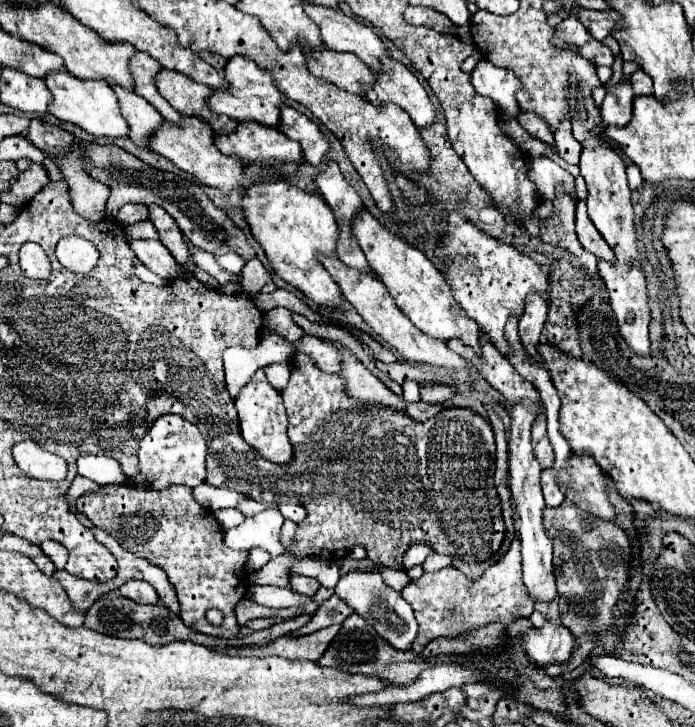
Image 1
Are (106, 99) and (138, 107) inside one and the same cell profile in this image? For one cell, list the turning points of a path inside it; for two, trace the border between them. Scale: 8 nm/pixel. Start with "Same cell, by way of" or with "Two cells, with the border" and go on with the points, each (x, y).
Two cells, with the border (111, 83), (113, 91), (115, 91), (115, 93), (117, 94), (119, 100), (121, 113), (123, 114), (125, 121), (127, 121), (130, 127), (129, 138)

